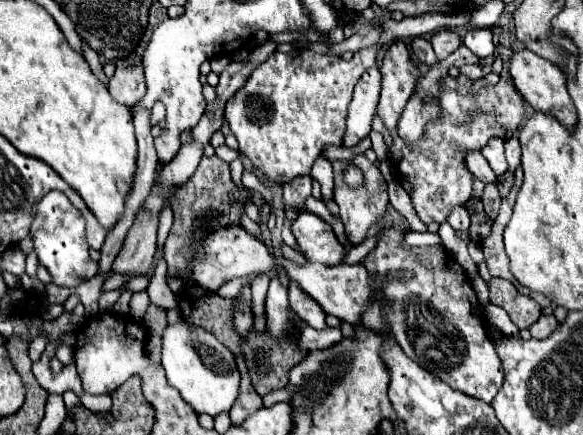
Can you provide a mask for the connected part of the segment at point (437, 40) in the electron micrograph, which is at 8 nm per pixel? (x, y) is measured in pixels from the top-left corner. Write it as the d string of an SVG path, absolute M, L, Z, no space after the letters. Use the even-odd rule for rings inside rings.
M440 30L438 34L432 36L430 42L434 46L434 52L436 52L438 60L444 60L446 56L450 56L462 44L462 38L452 30Z

